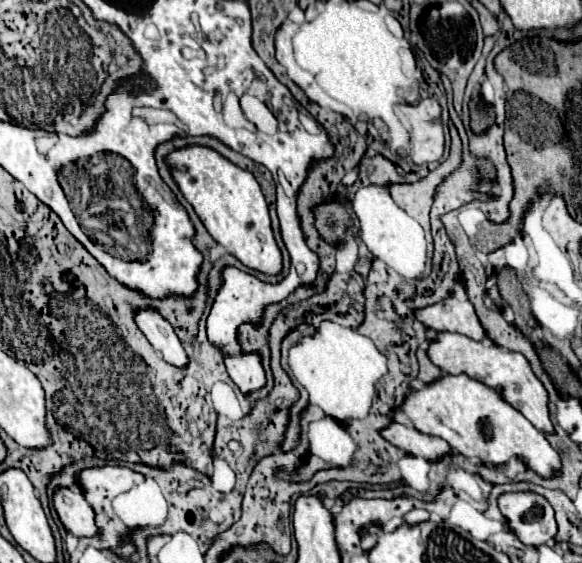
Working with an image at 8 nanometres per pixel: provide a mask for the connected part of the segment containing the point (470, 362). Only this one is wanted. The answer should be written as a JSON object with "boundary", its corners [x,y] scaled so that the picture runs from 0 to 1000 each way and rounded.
{"boundary":[[[763,590],[763,593],[753,593],[753,600],[739,611],[735,632],[753,654],[759,654],[770,664],[804,664],[808,671],[825,675],[835,686],[863,689],[866,710],[873,718],[880,718],[890,732],[897,732],[928,767],[955,771],[952,753],[945,746],[945,732],[942,732],[942,696],[938,696],[935,682],[914,661],[911,643],[897,629],[880,625],[880,622],[866,622],[852,611],[835,615],[835,611],[818,607],[818,604],[794,597],[794,593]]]}

